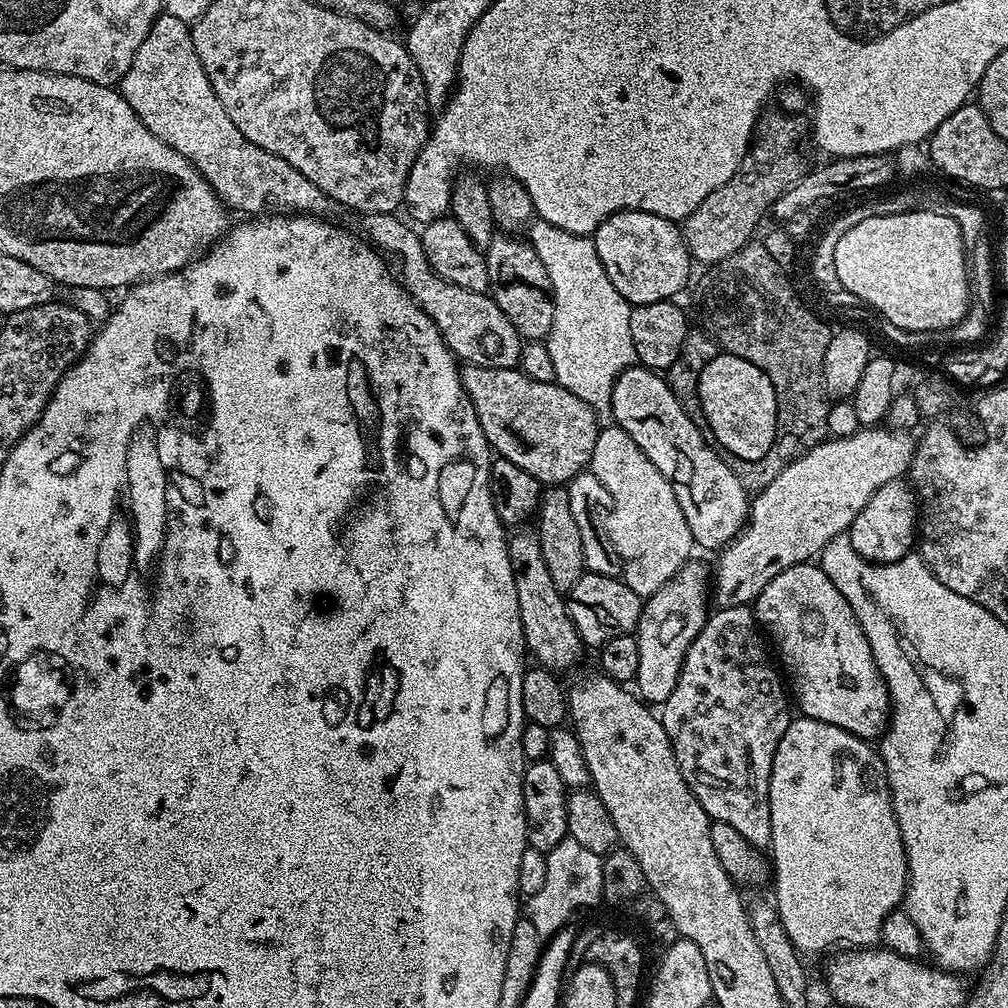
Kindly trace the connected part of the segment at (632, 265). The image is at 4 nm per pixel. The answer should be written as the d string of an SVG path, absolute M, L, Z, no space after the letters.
M638 210L615 212L597 226L594 239L606 278L614 282L614 290L633 306L676 298L687 286L688 275L694 269L692 255L684 245L683 231L658 214Z

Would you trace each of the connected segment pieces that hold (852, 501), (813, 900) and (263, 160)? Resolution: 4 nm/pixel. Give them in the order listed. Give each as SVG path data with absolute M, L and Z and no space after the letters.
M864 426L857 431L837 435L835 438L825 438L821 444L814 446L809 452L802 453L800 457L790 462L768 486L757 491L748 509L748 521L744 523L744 528L725 548L719 549L717 556L720 557L716 560L716 568L714 564L715 607L729 608L739 604L751 605L762 594L762 590L770 582L770 578L782 574L782 570L786 570L795 564L809 563L813 558L819 557L821 550L826 546L826 542L830 542L830 538L845 535L848 529L852 527L854 518L858 518L858 510L862 510L862 506L866 506L866 502L870 502L870 498L874 498L874 494L878 490L882 490L882 486L886 486L886 482L901 479L907 473L908 468L912 465L912 453L914 451L913 437L908 436L911 435L907 431L893 430L887 426Z
M800 714L789 719L786 734L782 734L782 742L778 742L778 750L774 750L774 762L770 774L770 872L776 876L776 896L774 903L776 913L780 916L782 926L801 957L820 956L823 952L851 950L854 948L871 948L881 943L880 931L890 913L903 905L904 893L908 891L908 859L902 846L902 834L898 830L896 815L892 809L892 791L884 774L884 762L880 753L869 741L850 734L838 726L830 726L830 722L815 720Z
M161 14L154 26L150 26L146 42L138 46L138 54L134 54L130 70L126 70L126 74L120 79L118 91L126 98L126 102L130 102L130 110L134 110L138 118L142 118L146 130L162 138L166 146L178 150L182 158L189 160L204 175L206 182L210 182L210 186L216 191L216 197L233 213L260 214L267 209L264 208L267 204L273 204L276 207L273 209L284 214L319 216L329 222L335 221L336 215L341 215L340 204L334 202L334 198L322 194L322 190L318 190L318 186L314 186L314 182L310 182L310 178L305 178L299 170L294 170L294 166L290 166L286 158L278 158L278 154L270 154L270 150L254 146L254 142L250 142L246 134L242 134L242 130L234 126L234 122L230 122L230 114L226 114L222 102L218 102L218 94L214 94L206 78L206 70L194 50L189 21Z

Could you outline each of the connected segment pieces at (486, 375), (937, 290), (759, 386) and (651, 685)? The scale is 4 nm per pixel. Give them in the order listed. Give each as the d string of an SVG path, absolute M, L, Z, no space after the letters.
M463 365L460 381L475 408L479 425L486 434L489 447L503 460L512 461L544 486L562 486L590 463L600 429L598 414L588 403L570 393L555 381L535 382L515 368L476 367Z
M921 210L867 218L858 226L851 227L838 240L833 262L841 289L856 296L857 301L865 300L874 311L884 315L882 317L885 321L901 327L902 330L936 334L939 328L952 329L968 312L968 261L964 233L961 232L955 217Z
M721 351L708 361L701 372L697 392L700 395L699 411L707 431L717 445L725 448L728 456L743 460L764 460L775 438L776 395L770 378L754 362Z
M696 558L683 564L674 578L662 586L653 596L643 601L640 621L635 630L638 642L638 674L634 681L635 691L641 700L659 706L670 698L670 690L678 682L686 650L690 642L698 638L702 626L710 615L710 568L699 564Z

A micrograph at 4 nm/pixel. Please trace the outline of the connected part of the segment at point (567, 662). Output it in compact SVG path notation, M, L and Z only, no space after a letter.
M528 526L513 531L508 537L508 553L510 570L514 570L514 586L518 590L518 610L527 651L531 655L533 652L543 667L557 674L563 673L563 668L572 668L579 662L586 648L570 618L565 597L550 579L550 569L542 558L539 535L533 529L531 532Z

